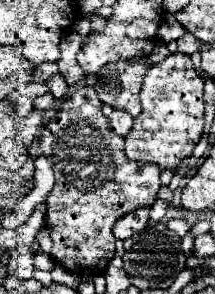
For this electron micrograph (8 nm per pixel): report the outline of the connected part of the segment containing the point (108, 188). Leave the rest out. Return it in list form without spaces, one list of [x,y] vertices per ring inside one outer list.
[[[92,86],[78,88],[58,104],[54,118],[50,118],[40,132],[42,154],[52,164],[56,176],[54,188],[46,198],[48,204],[46,228],[52,238],[50,258],[64,270],[74,272],[78,276],[96,276],[108,268],[112,256],[116,254],[114,250],[116,238],[112,234],[114,220],[118,220],[118,216],[124,216],[134,208],[152,206],[160,190],[160,168],[156,164],[138,164],[138,162],[126,162],[122,166],[114,166],[112,162],[108,164],[108,152],[122,152],[124,138],[108,130],[106,116],[102,114],[100,108],[102,102],[98,100]]]

